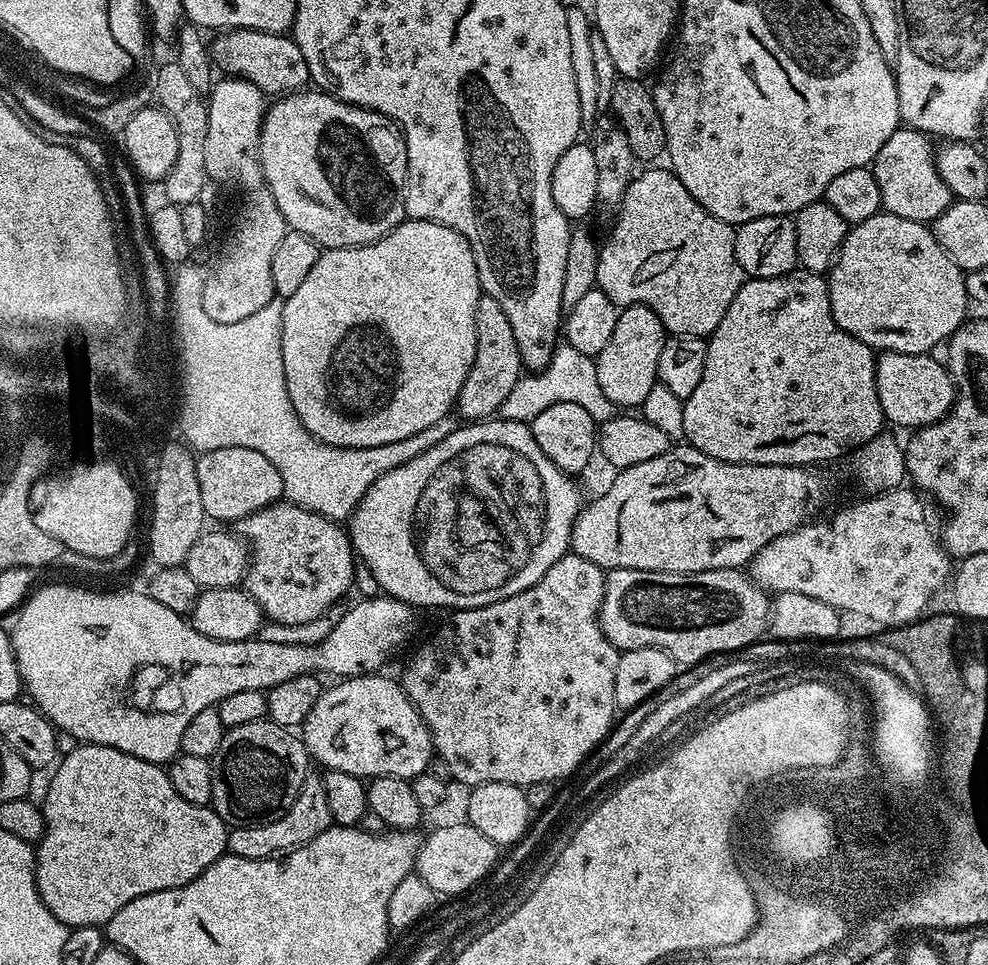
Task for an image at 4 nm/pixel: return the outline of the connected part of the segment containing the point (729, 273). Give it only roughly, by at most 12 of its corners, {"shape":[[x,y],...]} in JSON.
{"shape":[[667,167],[633,175],[596,287],[707,337],[746,279],[736,228]]}

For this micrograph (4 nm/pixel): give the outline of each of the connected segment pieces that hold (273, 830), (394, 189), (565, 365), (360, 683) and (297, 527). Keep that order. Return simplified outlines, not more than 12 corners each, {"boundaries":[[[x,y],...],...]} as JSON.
{"boundaries":[[[319,775],[302,782],[294,806],[269,824],[228,833],[228,852],[271,860],[331,827]],[[319,90],[267,105],[266,187],[321,249],[406,219],[403,135]],[[557,343],[541,372],[521,375],[501,420],[528,424],[557,402],[597,422],[618,412],[595,359]],[[384,675],[325,687],[302,725],[321,769],[409,782],[430,730]],[[287,502],[235,521],[243,587],[271,623],[329,615],[358,560]]]}

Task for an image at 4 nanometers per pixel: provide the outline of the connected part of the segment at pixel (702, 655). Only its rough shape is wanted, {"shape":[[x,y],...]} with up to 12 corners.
{"shape":[[747,571],[604,577],[600,629],[680,666],[770,628]]}

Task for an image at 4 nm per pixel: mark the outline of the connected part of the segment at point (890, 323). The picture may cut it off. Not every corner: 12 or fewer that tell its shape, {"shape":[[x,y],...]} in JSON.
{"shape":[[883,210],[826,273],[834,322],[931,353],[969,315],[927,223]]}

